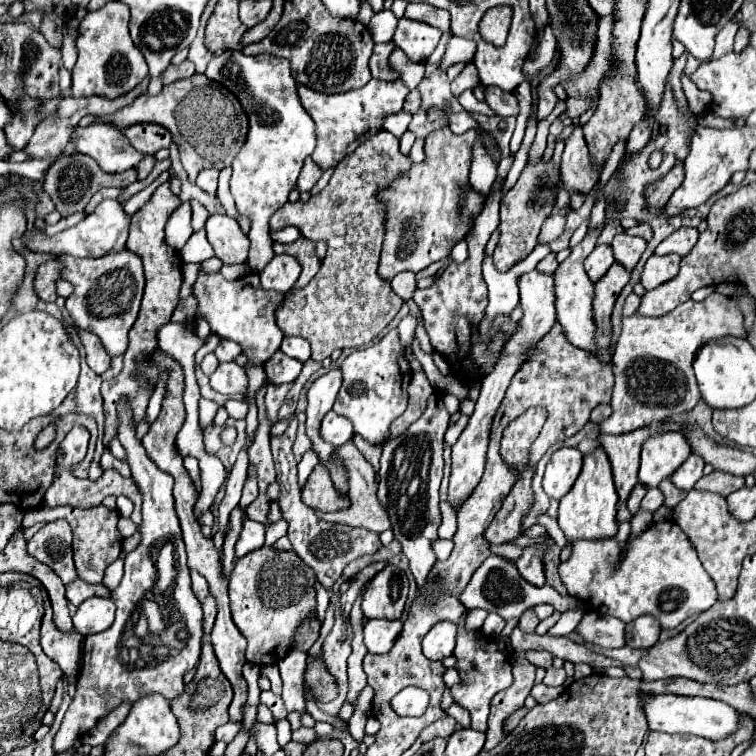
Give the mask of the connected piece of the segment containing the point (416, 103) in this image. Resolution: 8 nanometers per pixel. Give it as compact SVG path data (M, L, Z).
M413 89L409 95L407 95L407 101L405 101L405 111L407 113L415 113L417 109L421 107L421 95L419 95L419 89Z

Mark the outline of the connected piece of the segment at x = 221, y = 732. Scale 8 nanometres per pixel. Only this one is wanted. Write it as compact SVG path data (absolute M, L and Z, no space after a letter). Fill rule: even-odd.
M225 723L225 725L221 725L217 729L215 739L221 739L225 743L231 743L239 731L241 731L241 723Z

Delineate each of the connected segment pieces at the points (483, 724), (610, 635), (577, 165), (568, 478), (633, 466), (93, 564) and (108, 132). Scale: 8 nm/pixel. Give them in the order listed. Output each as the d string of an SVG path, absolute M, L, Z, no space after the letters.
M467 613L461 615L459 619L459 631L457 631L457 647L453 651L453 657L457 659L455 669L459 671L461 683L451 687L451 695L455 699L457 705L461 705L463 709L467 709L471 713L471 727L477 731L487 731L487 717L489 717L489 705L495 693L507 689L513 683L513 675L511 675L511 655L501 653L501 649L497 647L495 641L485 639L481 629L473 629L467 631L465 629L465 617Z
M589 611L583 615L577 633L593 645L599 647L623 647L625 645L625 623L611 617L601 615L597 611Z
M575 127L575 131L565 141L565 151L561 159L561 177L563 187L569 193L583 193L587 195L599 181L601 165L589 159L587 143L583 137L583 129Z
M561 447L557 449L549 463L543 477L543 489L551 499L561 499L575 483L577 475L581 473L583 455L575 447Z
M637 429L635 433L625 433L623 437L615 437L615 435L599 437L599 443L607 449L609 461L613 465L613 477L615 477L619 503L625 503L629 499L631 489L639 483L637 481L639 453L641 453L643 441L649 435L651 435L649 429Z
M103 505L93 507L93 509L39 506L25 512L21 525L24 528L29 528L37 523L49 523L57 519L69 521L69 525L73 529L73 553L75 553L75 569L77 569L77 575L81 579L85 579L87 583L101 583L105 569L121 553L121 541L123 539L119 537L119 531L117 531L117 521L119 521L117 511L109 511Z
M91 123L89 127L75 127L73 139L77 151L95 159L105 173L135 169L143 159L143 153L139 153L121 131L107 125Z

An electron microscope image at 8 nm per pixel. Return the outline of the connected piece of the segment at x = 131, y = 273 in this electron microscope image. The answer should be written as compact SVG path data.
M131 251L111 253L99 259L75 259L59 257L63 261L63 279L73 283L75 291L65 301L73 323L79 329L99 335L103 347L111 357L117 357L127 351L127 333L137 319L141 297L143 297L143 263Z

